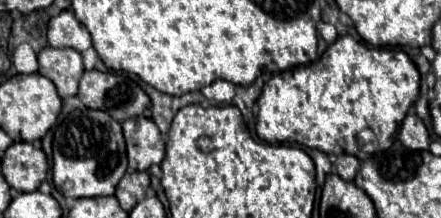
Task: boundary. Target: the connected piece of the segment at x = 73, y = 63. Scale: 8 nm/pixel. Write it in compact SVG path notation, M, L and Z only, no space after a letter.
M44 47L38 53L40 75L48 77L62 99L72 97L78 93L78 81L84 73L82 55L76 49L54 49Z

